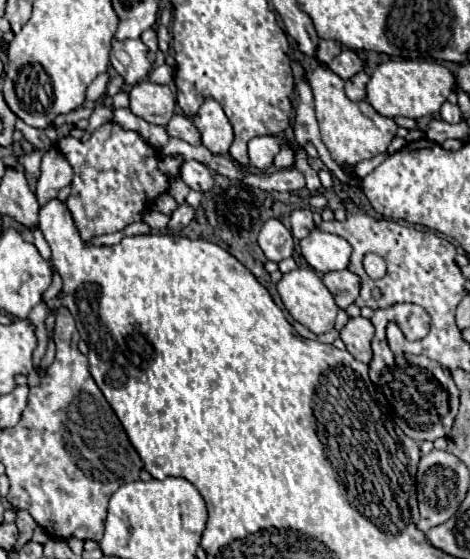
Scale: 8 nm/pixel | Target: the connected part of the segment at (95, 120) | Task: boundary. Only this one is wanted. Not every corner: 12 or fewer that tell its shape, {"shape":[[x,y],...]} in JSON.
{"shape":[[95,107],[89,117],[89,127],[83,135],[87,139],[93,129],[113,119],[113,111],[107,107]]}

